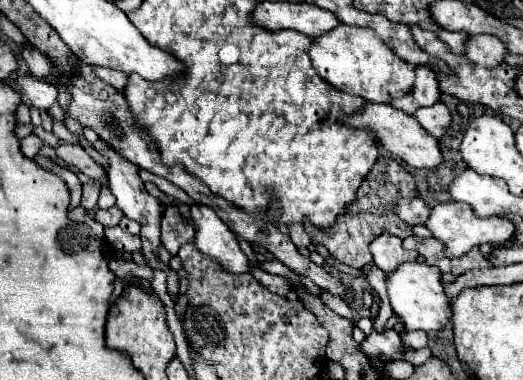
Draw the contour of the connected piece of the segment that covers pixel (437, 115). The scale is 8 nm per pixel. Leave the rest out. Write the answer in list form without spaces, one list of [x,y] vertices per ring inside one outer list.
[[[436,103],[432,107],[422,107],[420,111],[414,113],[414,117],[436,139],[442,139],[442,135],[448,131],[448,127],[452,123],[450,111],[448,111],[448,107],[444,103]]]

